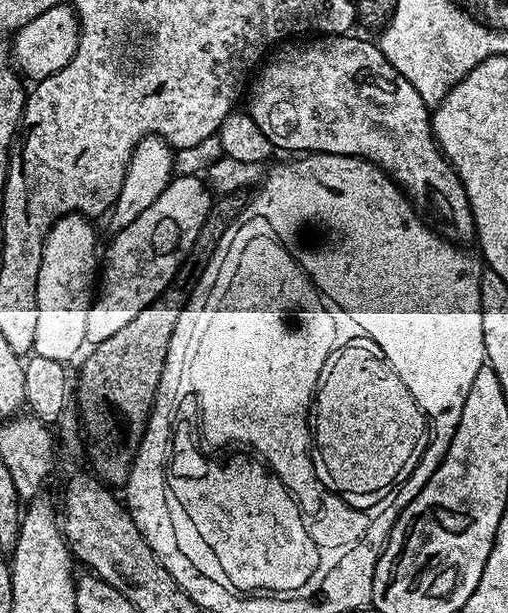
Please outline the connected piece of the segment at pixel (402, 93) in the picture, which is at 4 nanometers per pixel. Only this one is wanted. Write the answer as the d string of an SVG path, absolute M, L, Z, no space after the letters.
M355 33L287 41L258 68L254 79L249 87L251 100L245 107L253 121L257 121L261 133L269 137L272 148L295 151L291 153L354 155L356 159L367 159L376 163L398 185L412 207L421 213L427 226L438 231L444 239L456 245L467 245L470 239L472 242L476 238L469 197L455 168L435 142L429 105L417 89L413 89L413 85L389 65L378 42L358 39Z

